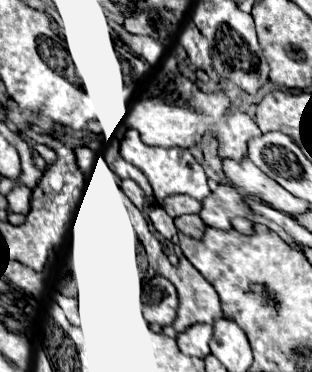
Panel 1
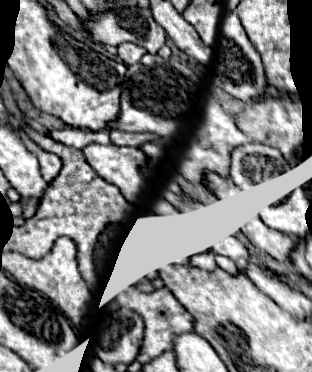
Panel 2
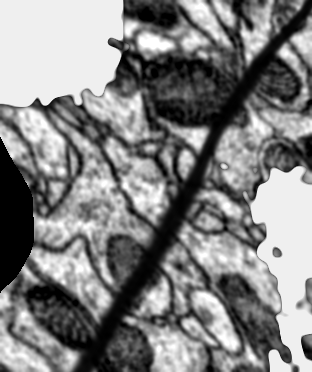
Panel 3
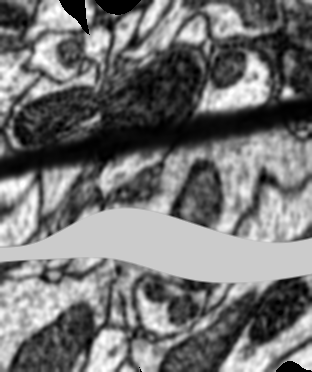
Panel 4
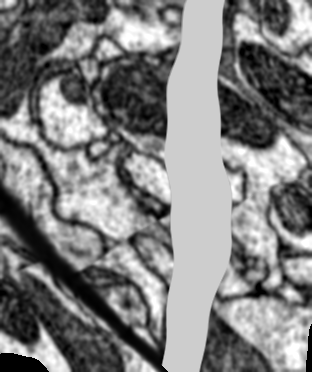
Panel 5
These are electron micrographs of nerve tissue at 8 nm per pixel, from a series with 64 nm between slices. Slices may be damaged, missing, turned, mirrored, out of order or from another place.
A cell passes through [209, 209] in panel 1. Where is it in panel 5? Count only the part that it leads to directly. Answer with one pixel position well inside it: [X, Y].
[154, 254]

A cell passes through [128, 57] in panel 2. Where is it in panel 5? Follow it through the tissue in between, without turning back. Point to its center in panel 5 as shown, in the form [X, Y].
[105, 49]

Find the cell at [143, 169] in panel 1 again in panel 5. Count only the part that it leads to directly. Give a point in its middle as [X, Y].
[151, 178]

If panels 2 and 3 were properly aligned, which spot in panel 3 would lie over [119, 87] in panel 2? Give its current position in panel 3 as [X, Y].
[138, 84]

